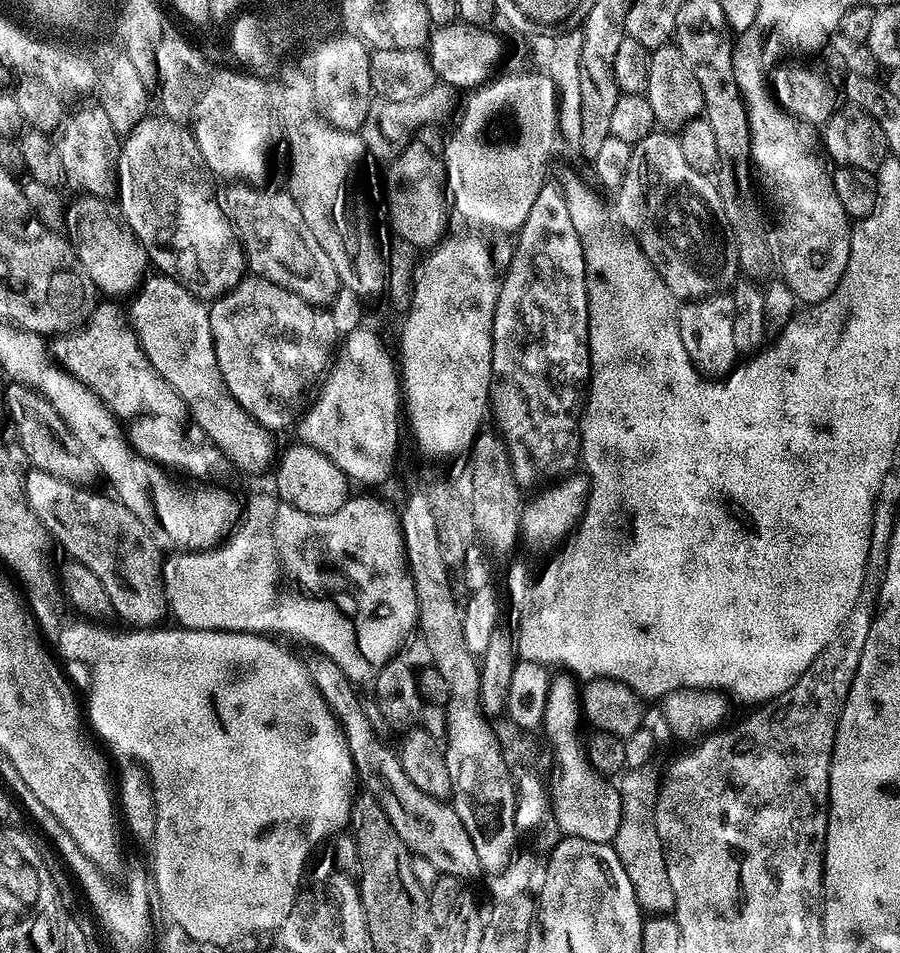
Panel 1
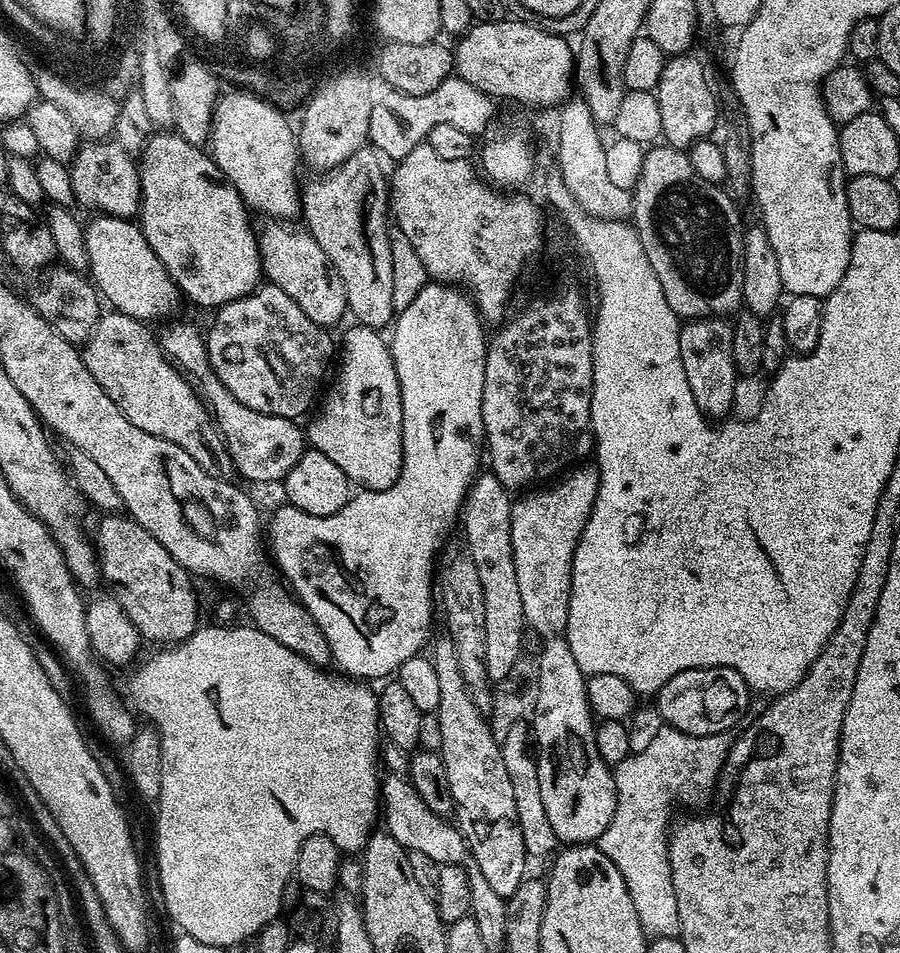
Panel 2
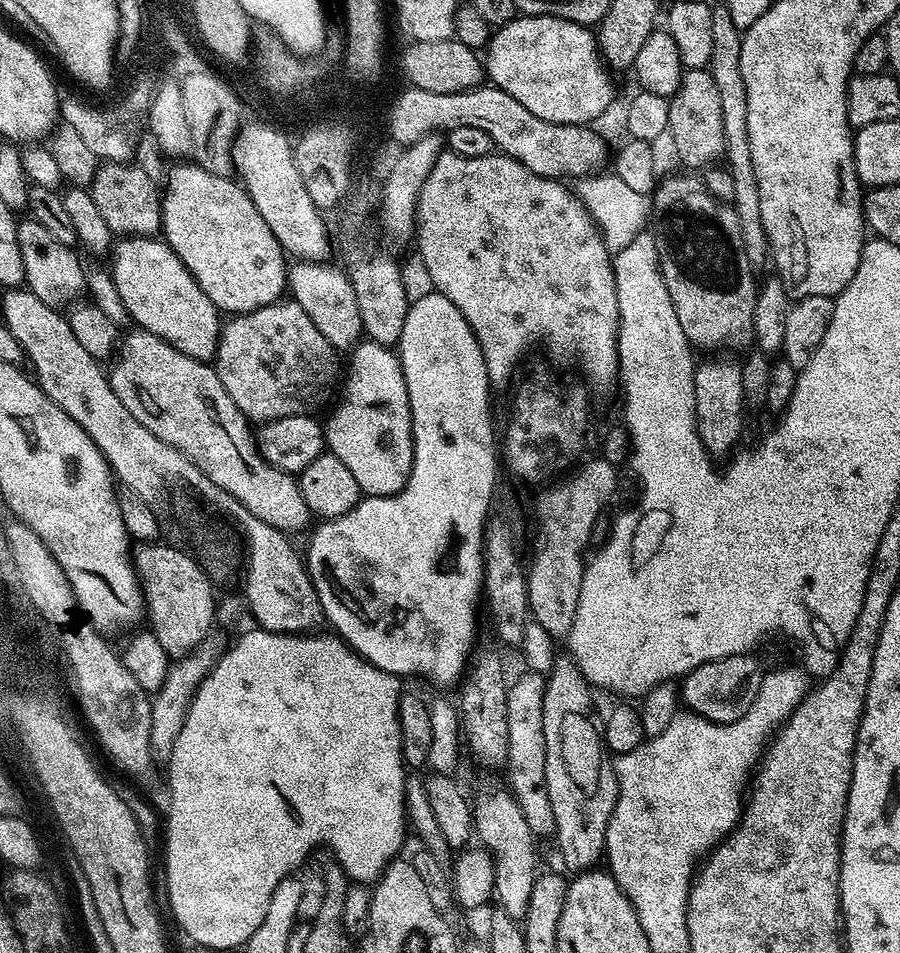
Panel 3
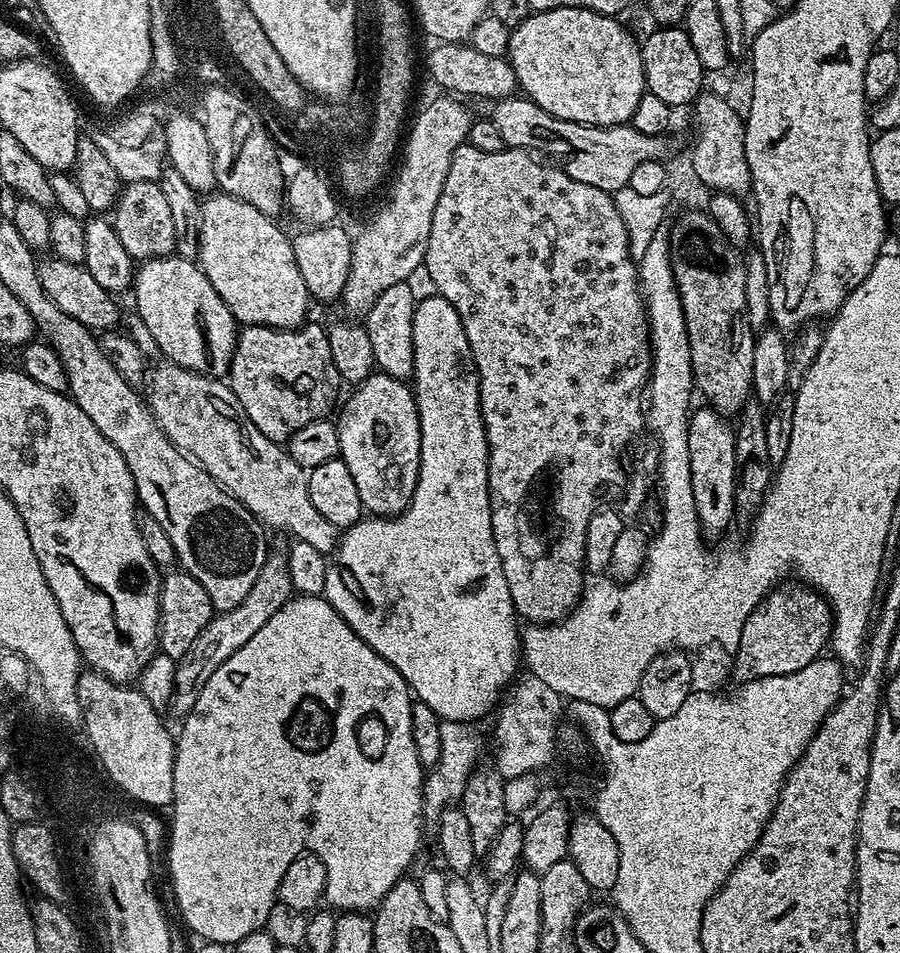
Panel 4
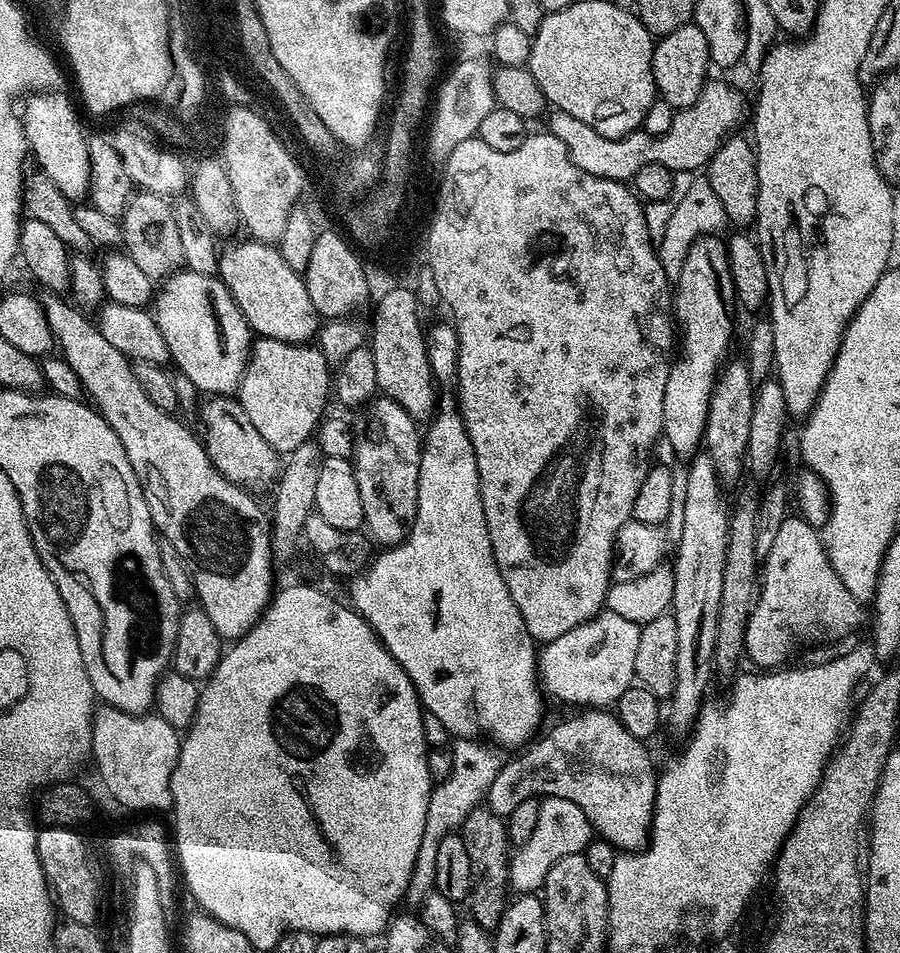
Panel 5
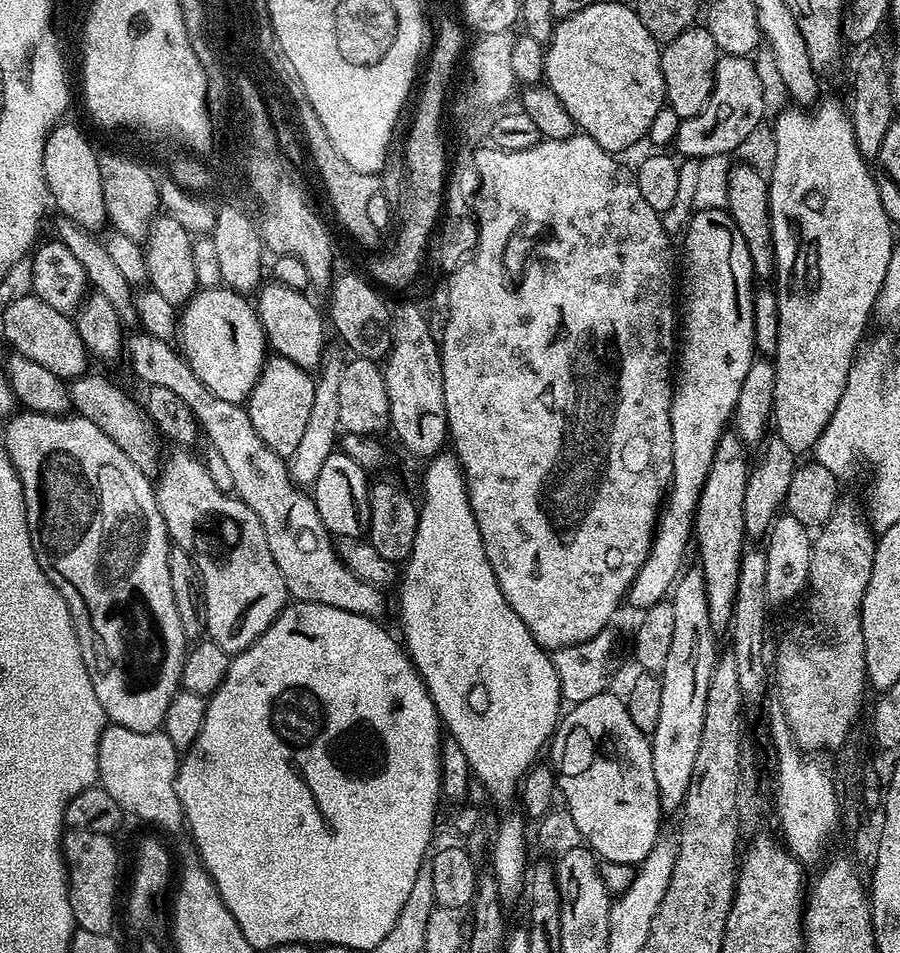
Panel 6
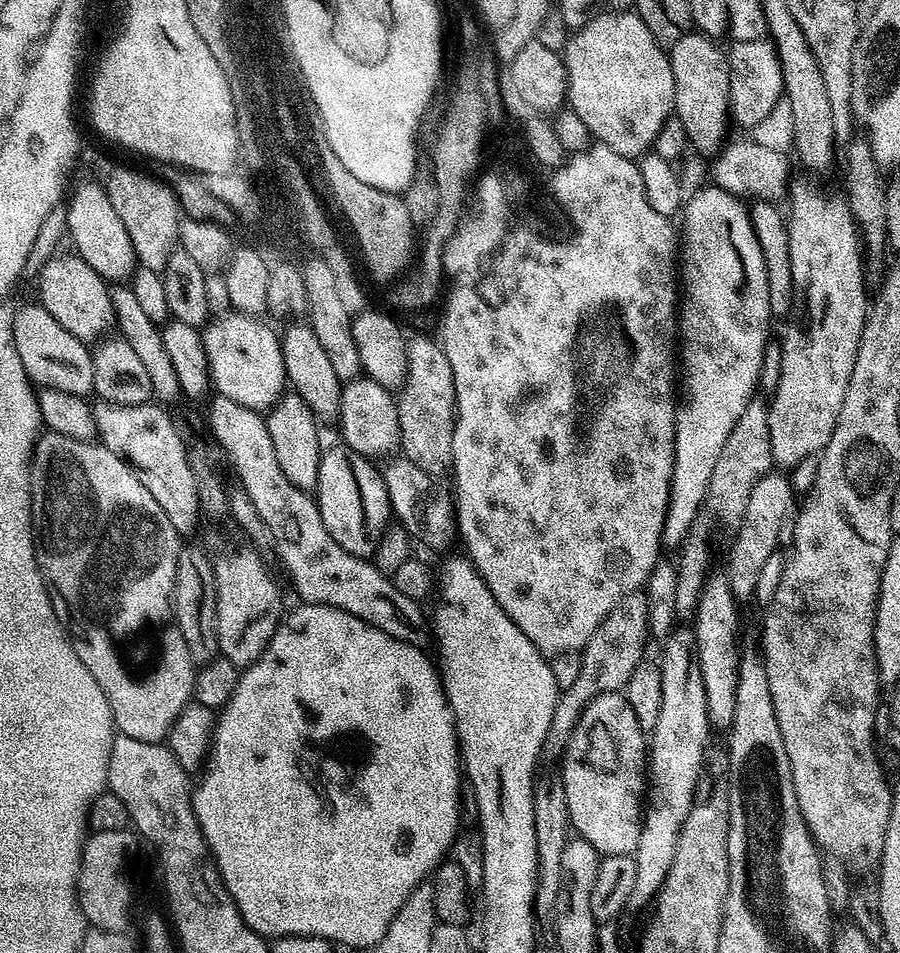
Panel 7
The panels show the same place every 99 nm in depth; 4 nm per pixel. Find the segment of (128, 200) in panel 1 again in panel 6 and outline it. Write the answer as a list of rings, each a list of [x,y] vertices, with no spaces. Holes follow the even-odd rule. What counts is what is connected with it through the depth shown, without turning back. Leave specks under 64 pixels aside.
[[[265,283],[259,289],[254,300],[256,316],[260,319],[267,347],[275,355],[290,358],[290,362],[294,362],[298,366],[309,370],[319,369],[320,362],[324,359],[324,349],[326,347],[326,341],[324,341],[326,320],[321,309],[319,312],[303,296],[305,293],[301,289],[292,288],[283,283],[269,283]]]

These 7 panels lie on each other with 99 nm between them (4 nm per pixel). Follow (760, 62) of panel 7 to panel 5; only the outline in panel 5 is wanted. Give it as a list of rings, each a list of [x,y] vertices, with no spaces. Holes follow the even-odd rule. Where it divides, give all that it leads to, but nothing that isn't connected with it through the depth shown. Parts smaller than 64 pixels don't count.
[[[712,78],[705,83],[702,94],[690,107],[677,111],[670,130],[661,136],[637,130],[628,136],[611,140],[598,134],[598,130],[586,126],[586,122],[578,122],[578,118],[559,110],[553,111],[552,117],[547,117],[549,120],[546,128],[554,138],[558,138],[558,142],[566,146],[572,161],[586,170],[586,174],[632,182],[642,166],[651,164],[666,166],[673,174],[692,172],[695,168],[703,169],[714,158],[724,141],[739,129],[736,127],[743,122],[747,108],[749,111],[749,101],[748,104],[744,101],[744,96],[738,89]]]

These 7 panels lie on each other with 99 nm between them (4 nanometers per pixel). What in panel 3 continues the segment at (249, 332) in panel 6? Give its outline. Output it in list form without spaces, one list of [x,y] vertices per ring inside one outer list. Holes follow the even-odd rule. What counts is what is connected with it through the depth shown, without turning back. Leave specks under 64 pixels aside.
[[[130,236],[115,241],[110,252],[111,256],[110,271],[114,285],[118,288],[122,302],[125,303],[128,316],[136,319],[140,323],[137,325],[143,331],[162,338],[182,354],[195,360],[211,361],[215,357],[216,347],[220,341],[222,313],[214,306],[214,302],[210,302],[210,298],[206,298],[202,286],[198,286],[198,282],[188,273],[172,247],[163,238],[156,236]]]

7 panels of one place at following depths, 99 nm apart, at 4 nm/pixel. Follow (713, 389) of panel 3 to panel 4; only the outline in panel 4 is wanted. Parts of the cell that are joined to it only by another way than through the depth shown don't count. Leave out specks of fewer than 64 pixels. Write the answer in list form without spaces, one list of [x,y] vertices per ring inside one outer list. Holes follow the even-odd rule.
[[[703,406],[688,417],[688,445],[690,446],[690,490],[694,490],[694,506],[696,516],[700,520],[701,533],[712,536],[719,534],[723,528],[728,528],[736,516],[735,510],[735,427],[729,417],[721,416],[710,406]]]

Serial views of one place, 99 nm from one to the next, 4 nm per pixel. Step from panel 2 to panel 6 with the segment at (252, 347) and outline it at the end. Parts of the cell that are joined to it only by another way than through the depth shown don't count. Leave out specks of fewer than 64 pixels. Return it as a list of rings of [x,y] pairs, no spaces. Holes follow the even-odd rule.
[[[275,354],[265,359],[264,369],[247,398],[246,407],[250,422],[254,422],[254,430],[258,430],[258,438],[262,438],[262,442],[266,442],[274,454],[287,458],[298,450],[298,442],[306,430],[306,421],[310,419],[315,389],[316,381],[309,369],[290,362],[290,358]]]

